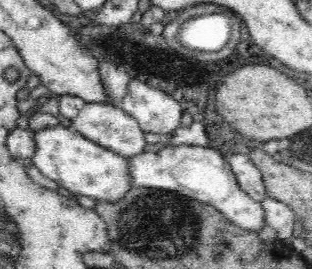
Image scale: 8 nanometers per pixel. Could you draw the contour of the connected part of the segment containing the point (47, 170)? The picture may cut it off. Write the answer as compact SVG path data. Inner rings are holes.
M62 125L42 128L33 132L34 154L27 162L40 172L74 194L88 196L96 202L116 204L130 190L129 157L118 156L115 152L94 144L79 132Z

